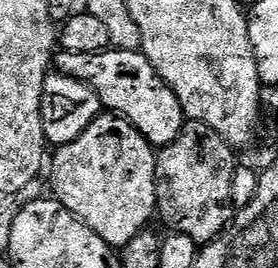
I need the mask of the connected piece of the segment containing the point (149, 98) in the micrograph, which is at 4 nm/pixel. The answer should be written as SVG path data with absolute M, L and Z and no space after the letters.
M110 48L94 54L61 50L55 58L55 70L58 74L66 74L68 78L87 83L99 96L101 105L106 111L129 121L154 148L171 144L171 140L175 140L175 136L179 136L179 132L185 126L187 119L175 92L157 75L151 60L147 60L147 56L140 50L115 50Z

